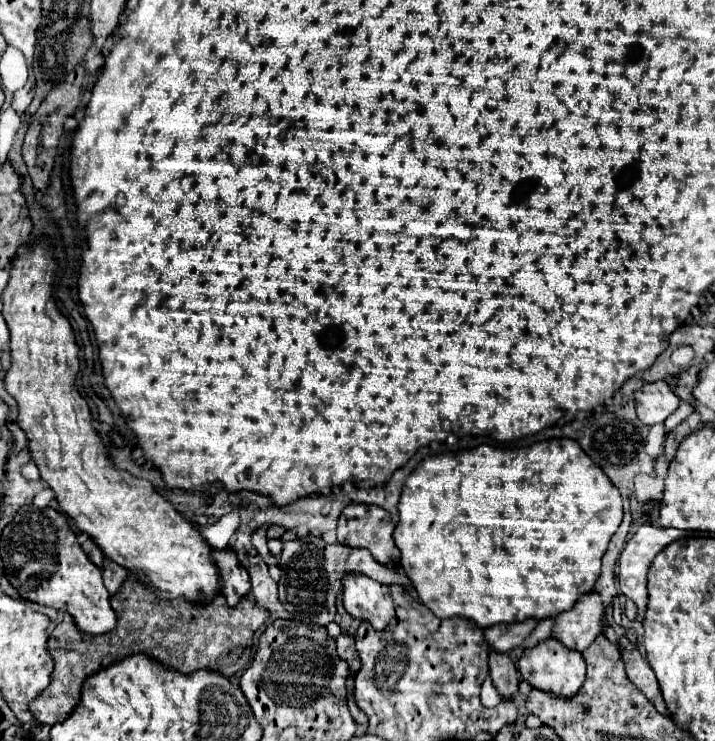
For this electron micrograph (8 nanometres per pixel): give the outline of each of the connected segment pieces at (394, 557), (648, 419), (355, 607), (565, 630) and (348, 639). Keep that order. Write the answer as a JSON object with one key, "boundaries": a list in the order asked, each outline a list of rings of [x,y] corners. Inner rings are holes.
{"boundaries":[[[[351,503],[347,505],[341,515],[339,515],[339,525],[337,525],[337,541],[343,545],[351,545],[351,547],[365,547],[371,551],[371,555],[383,563],[383,565],[391,565],[397,567],[401,553],[393,541],[393,531],[395,531],[395,523],[391,521],[389,511],[385,511],[379,505],[367,505],[367,503]]],[[[655,381],[635,391],[635,405],[639,419],[651,427],[663,423],[679,407],[679,397],[665,381]]],[[[349,573],[343,579],[343,605],[355,619],[365,619],[375,629],[385,629],[395,613],[389,587],[371,577]]],[[[597,591],[585,593],[573,605],[573,609],[555,617],[553,637],[563,641],[569,649],[587,649],[597,635],[603,633],[605,605]]],[[[347,633],[347,635],[339,635],[337,637],[337,653],[339,653],[339,657],[347,659],[351,673],[359,671],[361,661],[359,661],[359,653],[355,649],[355,637],[353,635]]]]}

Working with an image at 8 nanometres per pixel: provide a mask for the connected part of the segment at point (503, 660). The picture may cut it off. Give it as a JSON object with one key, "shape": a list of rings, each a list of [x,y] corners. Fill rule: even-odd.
{"shape":[[[491,653],[489,655],[489,675],[493,679],[495,689],[505,697],[511,699],[517,691],[519,685],[519,677],[517,677],[517,669],[515,663],[511,661],[509,655],[505,653]]]}

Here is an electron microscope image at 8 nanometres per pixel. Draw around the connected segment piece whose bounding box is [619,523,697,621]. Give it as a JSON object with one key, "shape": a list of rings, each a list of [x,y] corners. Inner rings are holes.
{"shape":[[[645,523],[639,527],[639,531],[627,541],[623,553],[621,553],[621,559],[619,559],[619,587],[621,587],[621,593],[629,599],[633,599],[637,603],[637,609],[639,609],[639,615],[637,619],[643,621],[645,617],[645,609],[647,609],[647,571],[651,567],[651,561],[653,557],[673,541],[682,539],[683,537],[697,536],[694,532],[684,531],[676,528],[659,528],[653,527],[651,523]]]}

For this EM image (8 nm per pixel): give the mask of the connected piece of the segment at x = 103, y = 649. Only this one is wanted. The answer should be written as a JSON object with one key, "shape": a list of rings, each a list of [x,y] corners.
{"shape":[[[135,575],[127,577],[121,591],[111,597],[111,605],[115,607],[115,613],[117,613],[117,627],[107,635],[89,637],[87,633],[77,629],[77,625],[69,613],[65,613],[63,621],[55,625],[55,629],[49,635],[49,645],[47,645],[47,649],[55,661],[51,683],[43,693],[39,693],[31,701],[31,707],[29,707],[31,713],[39,719],[39,723],[53,725],[53,721],[63,721],[67,717],[67,709],[71,709],[71,707],[67,707],[69,695],[77,697],[81,691],[79,687],[83,685],[83,681],[89,675],[93,675],[99,669],[113,665],[113,663],[117,663],[129,655],[135,655],[135,653],[147,653],[147,655],[155,657],[157,661],[161,661],[161,663],[165,663],[165,665],[169,665],[181,673],[191,673],[197,669],[213,669],[225,677],[233,677],[235,673],[245,671],[251,665],[251,659],[255,653],[255,649],[251,647],[253,645],[253,633],[269,619],[269,611],[259,607],[253,599],[249,599],[245,595],[245,597],[241,597],[237,607],[229,607],[227,601],[221,599],[219,595],[215,595],[209,603],[191,603],[191,601],[185,601],[183,597],[173,599],[173,601],[161,601],[147,591],[151,591],[151,589],[145,587]]]}

